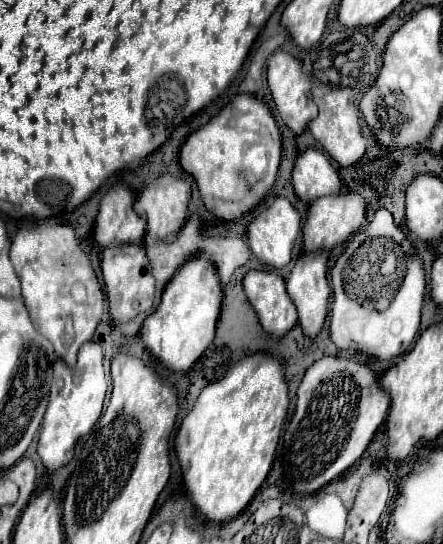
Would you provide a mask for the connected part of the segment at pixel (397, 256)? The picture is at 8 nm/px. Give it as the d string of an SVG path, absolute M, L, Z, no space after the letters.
M378 209L374 219L350 237L332 269L332 289L330 339L336 347L392 359L412 345L420 331L426 275L410 231L394 223L388 209Z

